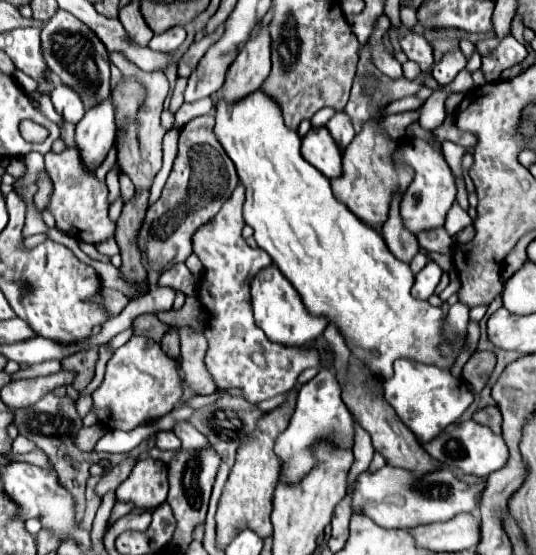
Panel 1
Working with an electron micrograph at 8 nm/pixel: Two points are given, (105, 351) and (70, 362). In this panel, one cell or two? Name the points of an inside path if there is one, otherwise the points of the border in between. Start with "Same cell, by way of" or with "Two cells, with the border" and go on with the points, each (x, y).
Two cells, with the border (80, 392), (85, 390), (85, 388), (87, 388), (87, 386), (93, 381), (93, 378), (95, 377), (96, 363), (98, 360), (98, 347)

